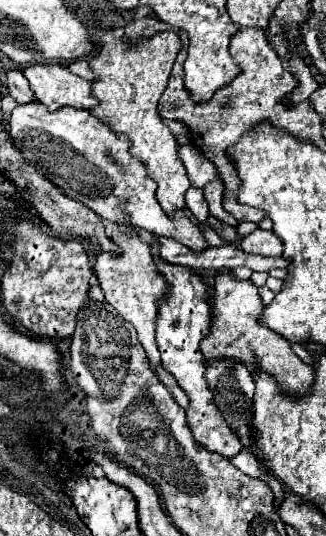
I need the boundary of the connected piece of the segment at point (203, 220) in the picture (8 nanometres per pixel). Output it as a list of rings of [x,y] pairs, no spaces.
[[[189,188],[185,200],[187,200],[187,208],[197,218],[199,226],[209,226],[209,214],[207,214],[207,202],[203,198],[203,190]]]

